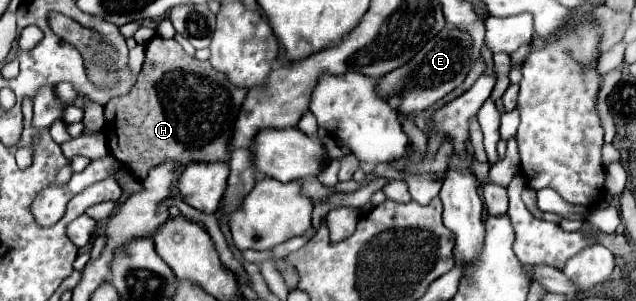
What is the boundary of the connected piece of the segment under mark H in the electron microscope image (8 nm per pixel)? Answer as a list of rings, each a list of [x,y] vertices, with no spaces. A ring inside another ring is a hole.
[[[152,37],[146,43],[146,61],[144,67],[126,95],[112,97],[104,105],[104,129],[102,133],[108,139],[110,153],[124,163],[136,179],[144,179],[152,167],[166,161],[178,161],[188,165],[192,161],[212,163],[212,161],[230,161],[230,137],[236,115],[246,97],[246,89],[232,87],[220,71],[216,71],[208,61],[198,61],[184,53],[184,49],[174,39]]]

